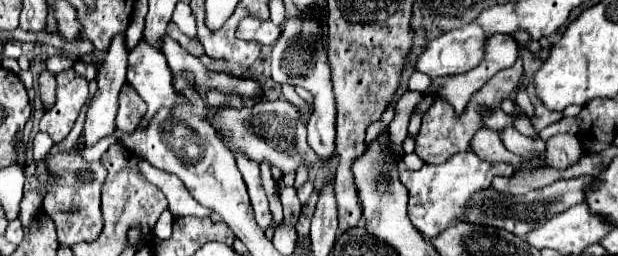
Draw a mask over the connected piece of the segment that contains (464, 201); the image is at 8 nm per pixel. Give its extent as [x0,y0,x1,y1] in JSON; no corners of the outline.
[400,150,514,238]

